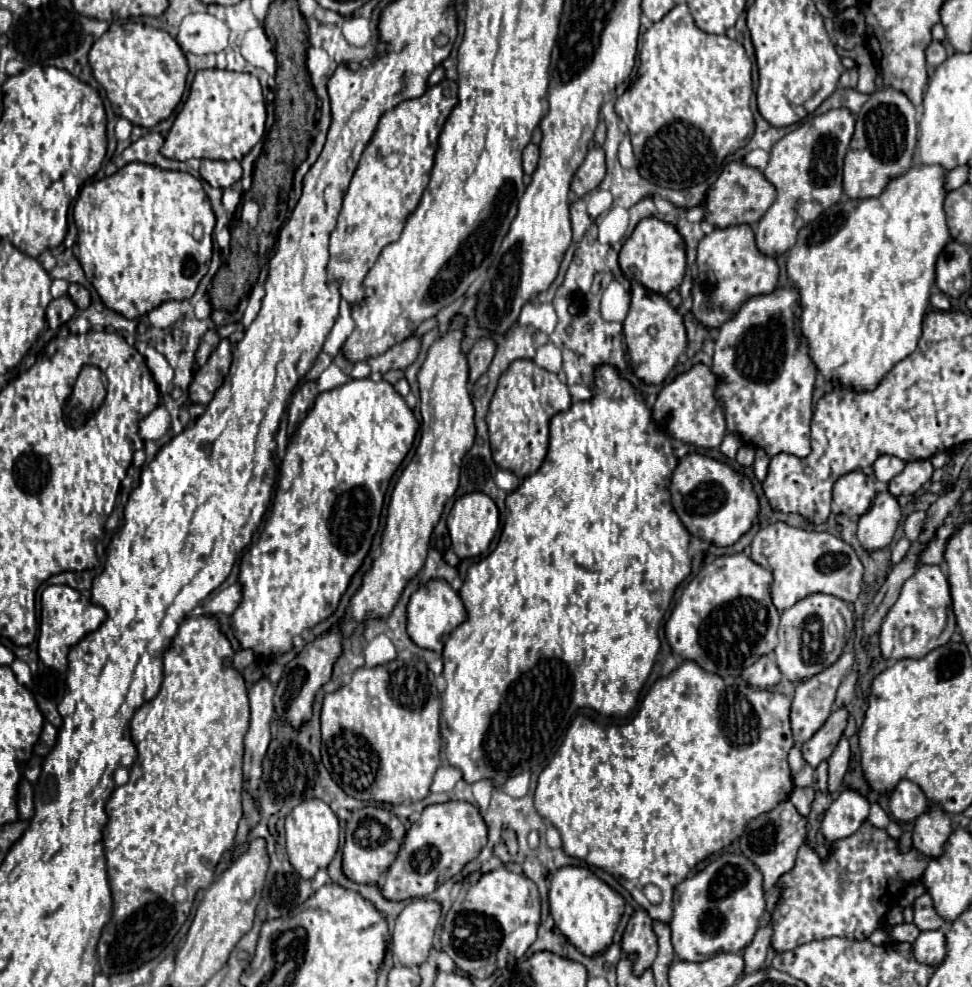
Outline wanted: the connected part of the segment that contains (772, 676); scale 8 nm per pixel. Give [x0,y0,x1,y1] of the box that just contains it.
[741,654,781,688]

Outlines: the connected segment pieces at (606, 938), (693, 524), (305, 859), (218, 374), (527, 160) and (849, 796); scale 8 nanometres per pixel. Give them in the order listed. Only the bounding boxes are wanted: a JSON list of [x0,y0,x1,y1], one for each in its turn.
[[549,866,625,958],[671,454,759,546],[285,798,339,880],[189,338,231,406],[523,144,539,174],[821,790,869,848]]

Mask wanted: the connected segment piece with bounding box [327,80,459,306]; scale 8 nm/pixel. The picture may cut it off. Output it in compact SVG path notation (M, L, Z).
M441 80L421 98L401 102L379 120L379 126L367 144L343 198L343 210L337 218L329 246L329 282L341 284L339 292L351 306L371 296L371 290L363 286L363 278L377 262L381 250L399 240L409 214L415 210L415 204L419 204L431 178L429 174L439 132L457 102L457 82Z

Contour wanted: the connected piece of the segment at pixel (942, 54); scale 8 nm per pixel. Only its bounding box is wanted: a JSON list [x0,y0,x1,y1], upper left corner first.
[927,42,947,66]

